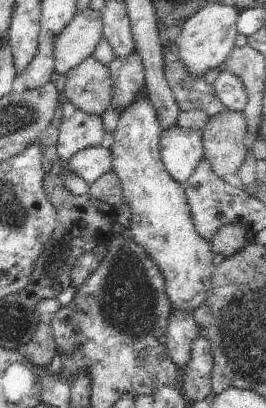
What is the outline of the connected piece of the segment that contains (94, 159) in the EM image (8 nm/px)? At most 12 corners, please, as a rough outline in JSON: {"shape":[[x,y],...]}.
{"shape":[[102,146],[82,149],[66,171],[88,184],[113,172],[113,155]]}

